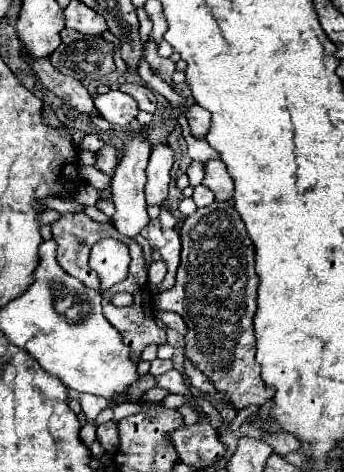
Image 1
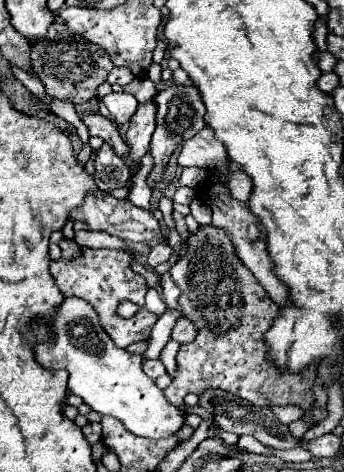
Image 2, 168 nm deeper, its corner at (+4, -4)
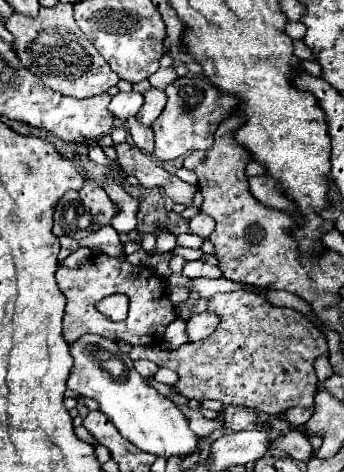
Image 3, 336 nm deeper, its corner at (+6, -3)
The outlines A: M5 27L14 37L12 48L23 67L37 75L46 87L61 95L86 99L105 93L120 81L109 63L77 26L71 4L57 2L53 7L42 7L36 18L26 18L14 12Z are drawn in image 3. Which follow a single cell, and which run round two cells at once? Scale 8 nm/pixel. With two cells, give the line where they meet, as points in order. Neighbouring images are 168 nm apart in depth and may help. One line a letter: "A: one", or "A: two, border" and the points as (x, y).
A: one

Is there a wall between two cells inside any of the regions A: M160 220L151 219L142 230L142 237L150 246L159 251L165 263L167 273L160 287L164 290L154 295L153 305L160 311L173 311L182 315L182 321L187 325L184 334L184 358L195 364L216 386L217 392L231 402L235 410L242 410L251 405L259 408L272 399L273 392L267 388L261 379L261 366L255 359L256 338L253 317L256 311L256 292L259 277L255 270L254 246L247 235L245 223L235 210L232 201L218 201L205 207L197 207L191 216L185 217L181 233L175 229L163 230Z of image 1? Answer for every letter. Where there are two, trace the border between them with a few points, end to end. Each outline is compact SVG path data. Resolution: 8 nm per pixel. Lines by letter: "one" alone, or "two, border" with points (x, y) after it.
A: two, border (180, 233), (181, 248), (179, 264), (175, 272), (175, 283), (164, 291)

